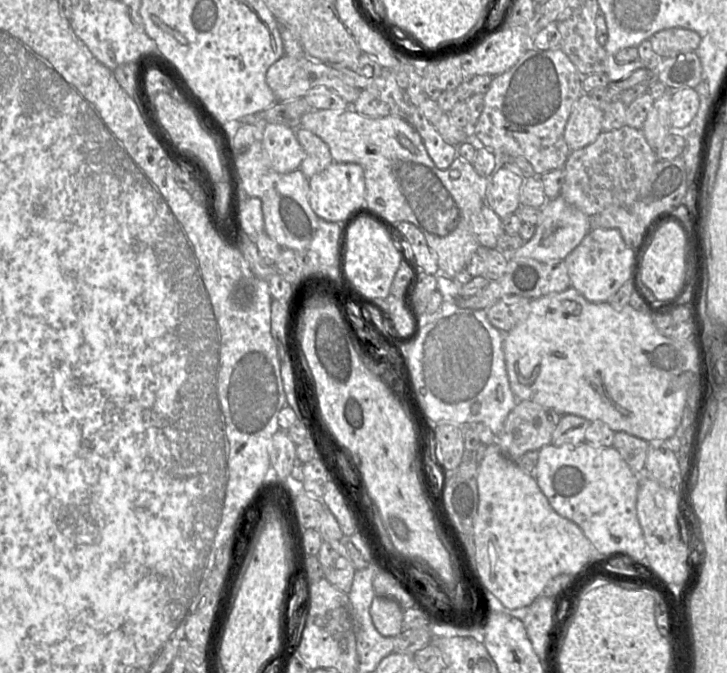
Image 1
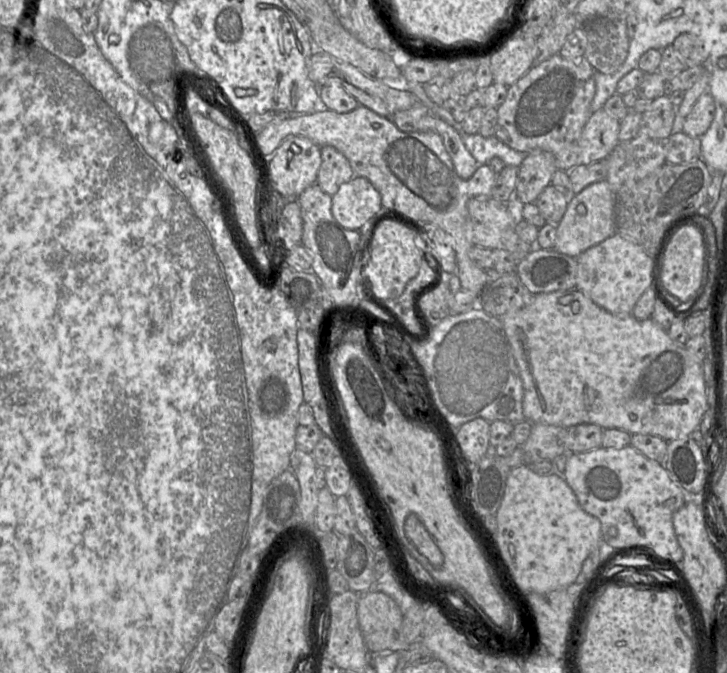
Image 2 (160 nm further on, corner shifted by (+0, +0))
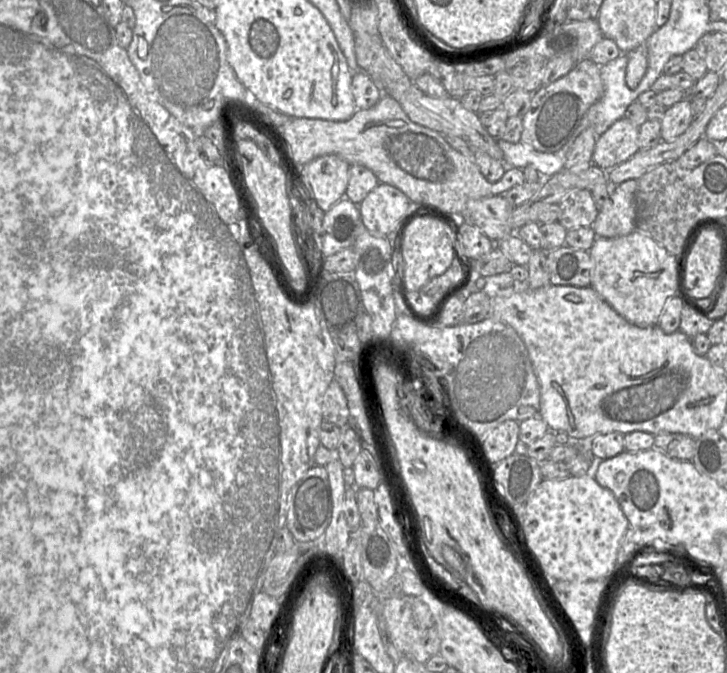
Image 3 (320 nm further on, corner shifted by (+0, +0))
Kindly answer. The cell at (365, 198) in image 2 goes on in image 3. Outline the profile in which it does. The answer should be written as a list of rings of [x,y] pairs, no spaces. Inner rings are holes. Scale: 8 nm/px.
[[[379,183],[358,205],[363,226],[367,232],[376,237],[387,237],[407,223],[409,215],[421,204],[413,204],[398,188]]]

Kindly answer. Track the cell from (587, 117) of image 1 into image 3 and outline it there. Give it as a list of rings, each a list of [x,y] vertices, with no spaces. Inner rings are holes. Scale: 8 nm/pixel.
[[[626,118],[614,122],[598,138],[592,163],[604,170],[625,162],[640,150],[638,127]]]

